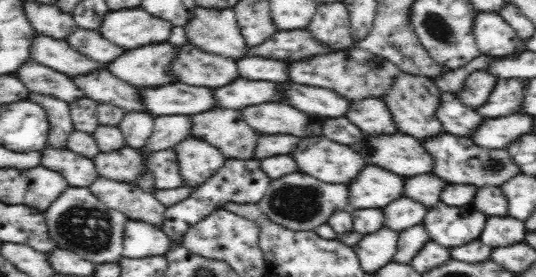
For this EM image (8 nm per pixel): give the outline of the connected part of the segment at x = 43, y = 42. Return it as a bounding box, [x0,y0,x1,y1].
[30,32,107,77]

